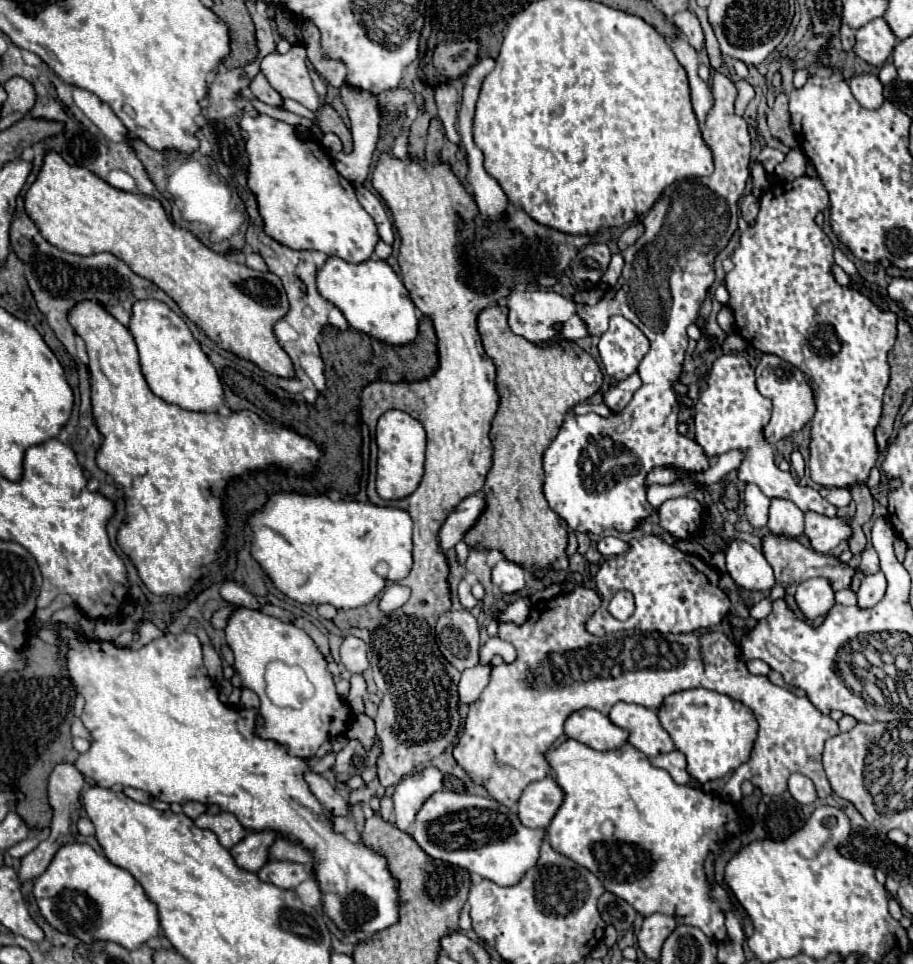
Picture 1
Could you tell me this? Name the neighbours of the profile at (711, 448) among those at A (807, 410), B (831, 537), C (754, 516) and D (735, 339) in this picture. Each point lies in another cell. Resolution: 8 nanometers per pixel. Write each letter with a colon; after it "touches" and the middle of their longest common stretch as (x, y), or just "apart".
A: touches (771, 408)
B: touches (821, 513)
C: touches (760, 488)
D: touches (732, 352)

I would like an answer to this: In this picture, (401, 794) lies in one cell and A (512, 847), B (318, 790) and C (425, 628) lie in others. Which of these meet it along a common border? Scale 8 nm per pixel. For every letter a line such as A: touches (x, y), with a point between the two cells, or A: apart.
A: touches (422, 805)
B: apart
C: touches (411, 773)

